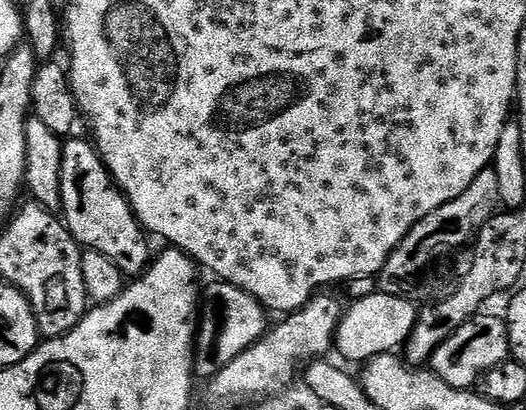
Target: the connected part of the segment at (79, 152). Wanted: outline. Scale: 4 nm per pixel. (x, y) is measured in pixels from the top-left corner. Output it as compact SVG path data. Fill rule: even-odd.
M67 140L62 146L61 220L83 250L91 249L100 251L100 255L108 255L108 259L120 267L123 278L137 279L145 273L152 260L147 234L134 218L126 196L115 186L97 148L89 140L74 140Z

